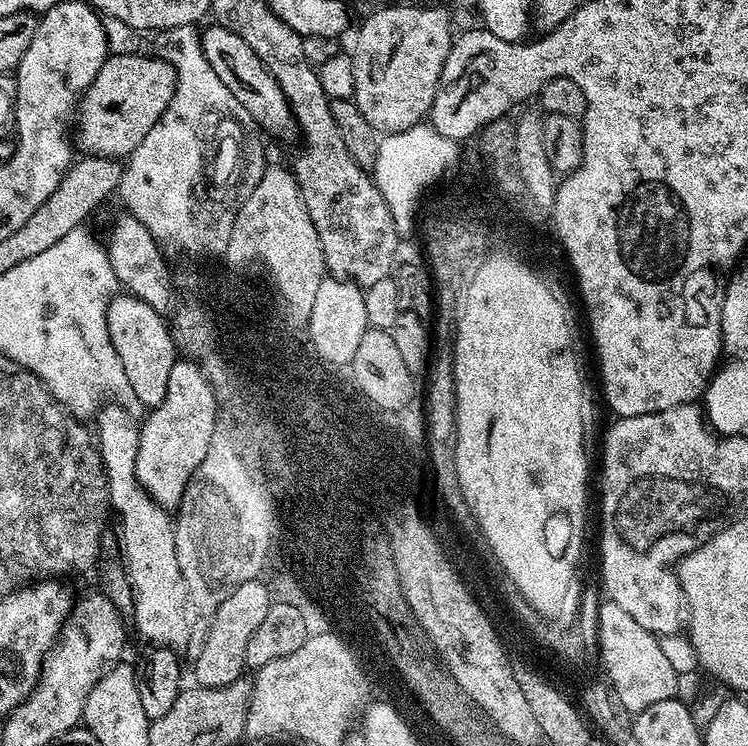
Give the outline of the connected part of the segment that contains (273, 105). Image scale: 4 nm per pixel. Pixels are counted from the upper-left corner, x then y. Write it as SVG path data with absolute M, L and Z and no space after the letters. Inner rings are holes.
M211 23L204 32L201 31L200 48L206 54L206 60L214 69L214 74L221 79L226 88L232 91L238 102L246 108L246 112L254 118L257 127L261 131L268 132L270 135L284 140L296 138L299 128L296 119L293 117L292 107L288 99L282 93L282 88L278 86L277 80L266 70L265 64L258 54L251 50L238 34L226 30L220 24Z

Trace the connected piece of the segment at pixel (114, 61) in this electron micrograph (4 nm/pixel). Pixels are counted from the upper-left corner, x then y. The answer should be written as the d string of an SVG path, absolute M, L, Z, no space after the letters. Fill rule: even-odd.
M122 54L109 55L108 59L98 70L94 82L85 90L78 101L78 120L80 116L80 129L74 132L74 140L81 153L89 156L111 156L113 158L127 158L142 141L144 135L153 129L154 124L162 117L163 111L174 98L176 86L176 71L170 62L161 60L159 55L142 56Z

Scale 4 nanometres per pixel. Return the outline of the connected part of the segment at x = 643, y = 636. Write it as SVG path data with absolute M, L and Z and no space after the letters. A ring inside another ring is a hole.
M626 610L616 612L620 620L604 620L604 632L597 630L598 664L604 667L606 681L618 694L622 706L631 714L646 710L654 702L676 696L677 672L670 666L666 654L662 654L659 639L642 630Z

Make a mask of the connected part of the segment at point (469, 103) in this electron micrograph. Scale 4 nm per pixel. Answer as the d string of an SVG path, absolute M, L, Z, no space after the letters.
M483 26L472 28L455 37L452 49L446 57L442 68L441 80L437 86L437 96L434 98L430 113L431 127L437 128L441 134L450 139L463 142L467 136L475 137L488 123L500 117L507 117L511 108L524 104L528 99L535 97L538 92L537 85L545 79L546 74L540 69L536 60L527 60L524 57L525 45L520 42L503 40L498 34L490 34L490 30Z

